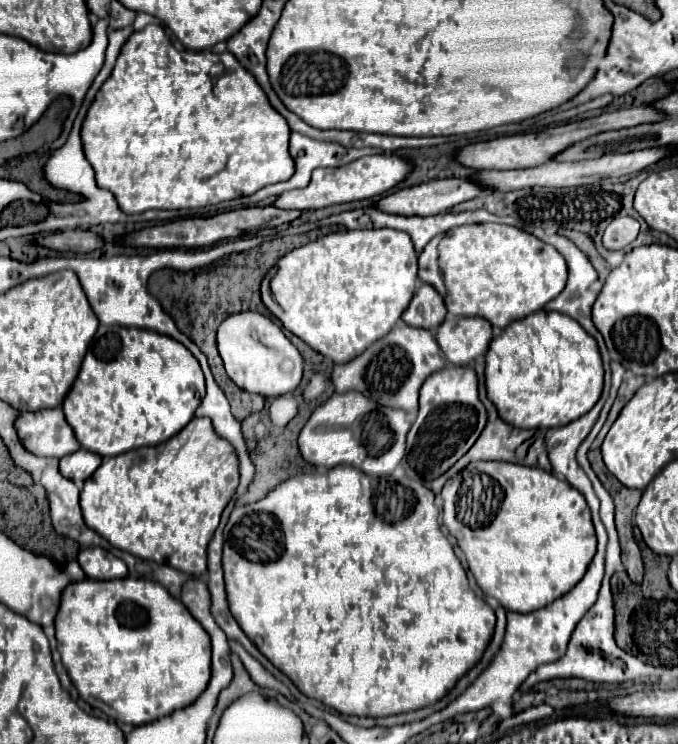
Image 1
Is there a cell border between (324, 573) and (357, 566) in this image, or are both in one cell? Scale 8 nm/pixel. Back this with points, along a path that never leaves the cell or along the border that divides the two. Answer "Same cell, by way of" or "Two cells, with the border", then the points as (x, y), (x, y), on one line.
Same cell, by way of (341, 583)

